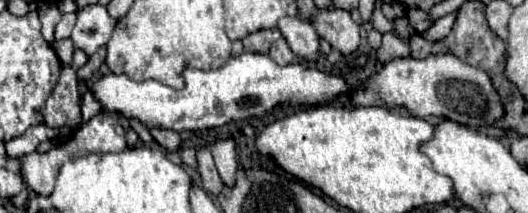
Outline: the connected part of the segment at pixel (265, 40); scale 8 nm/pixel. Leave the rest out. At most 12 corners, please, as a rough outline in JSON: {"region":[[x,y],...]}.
{"region":[[259,30],[243,38],[245,50],[269,52],[279,30]]}

